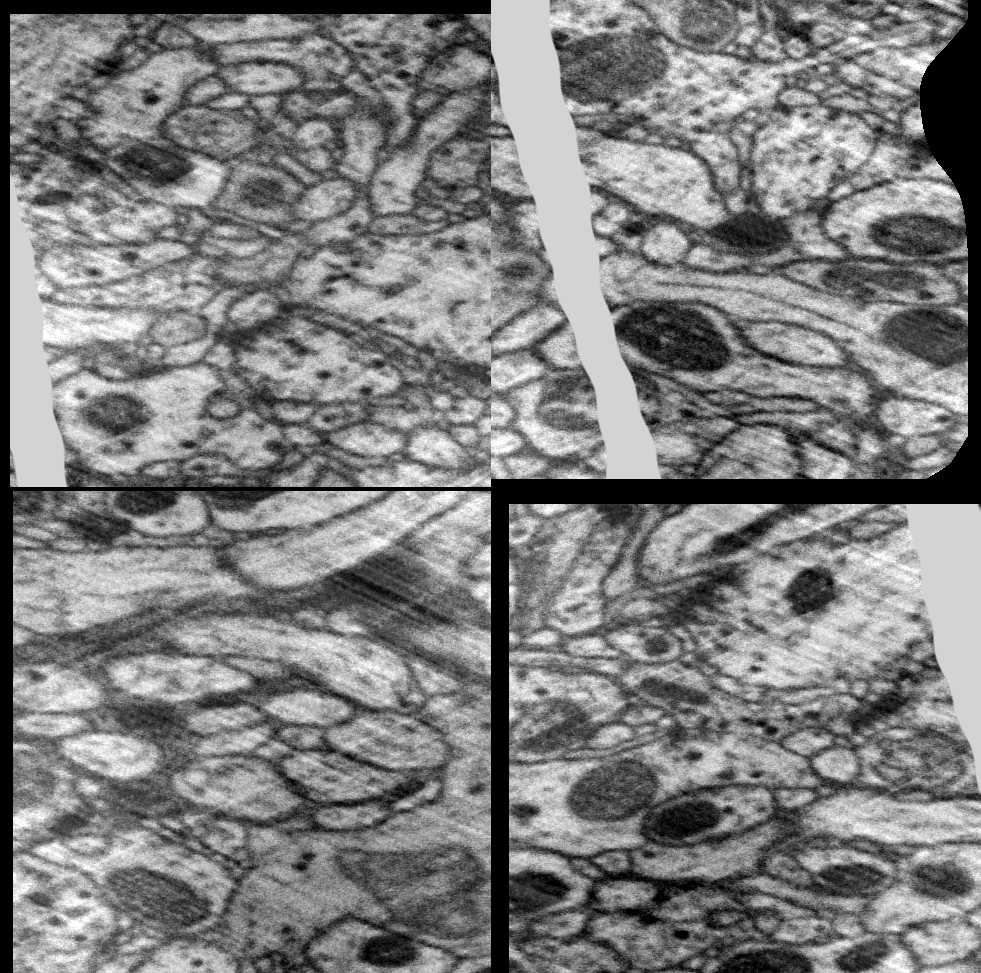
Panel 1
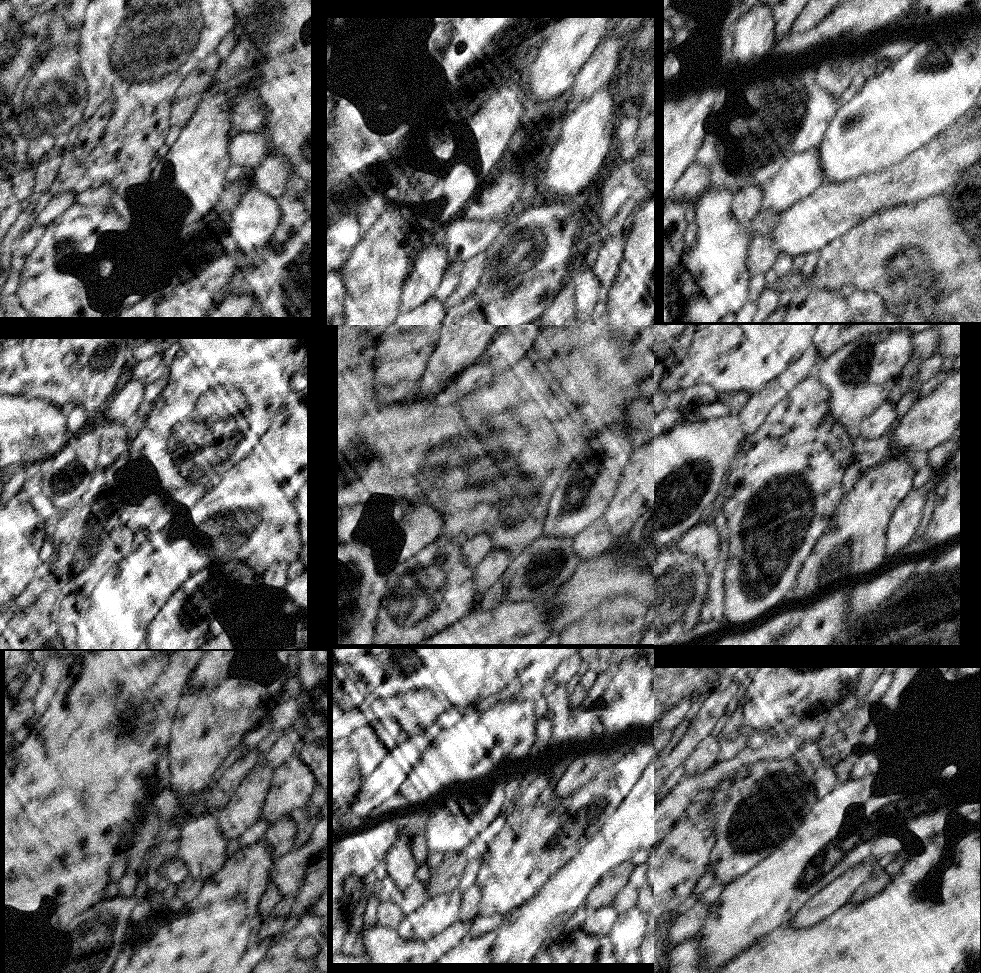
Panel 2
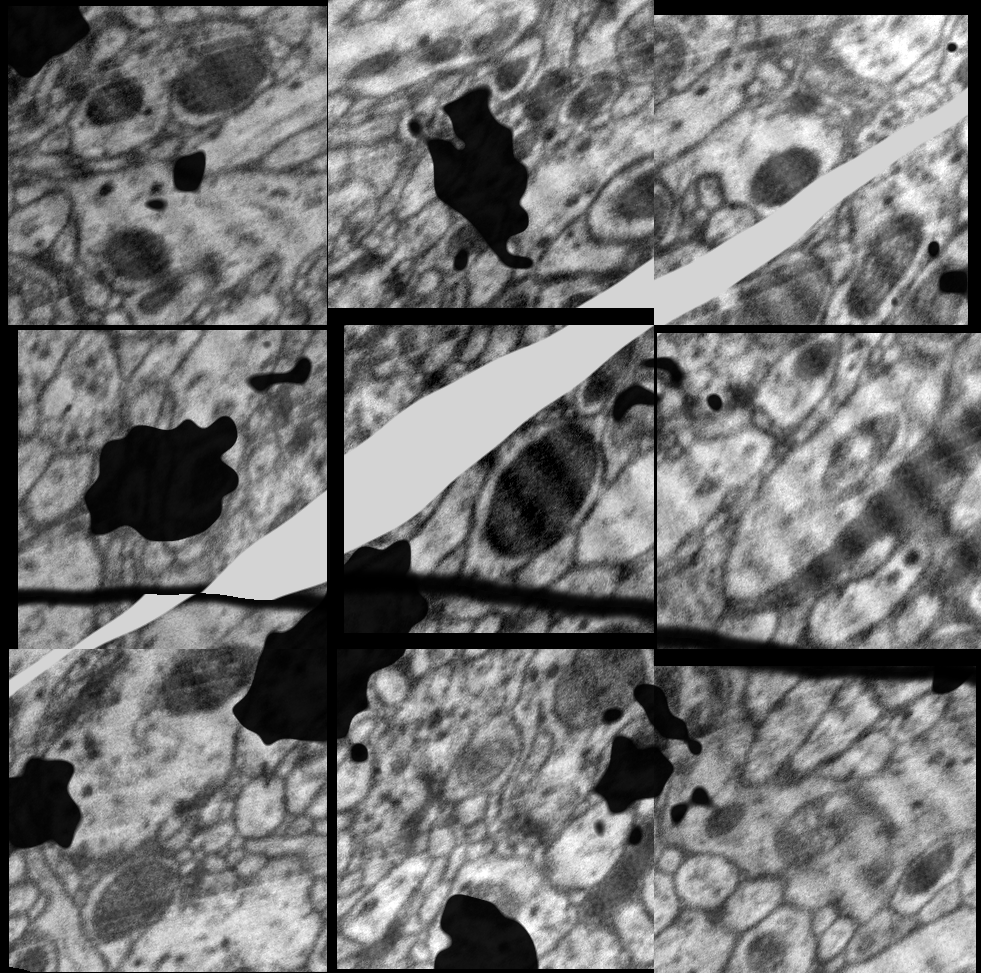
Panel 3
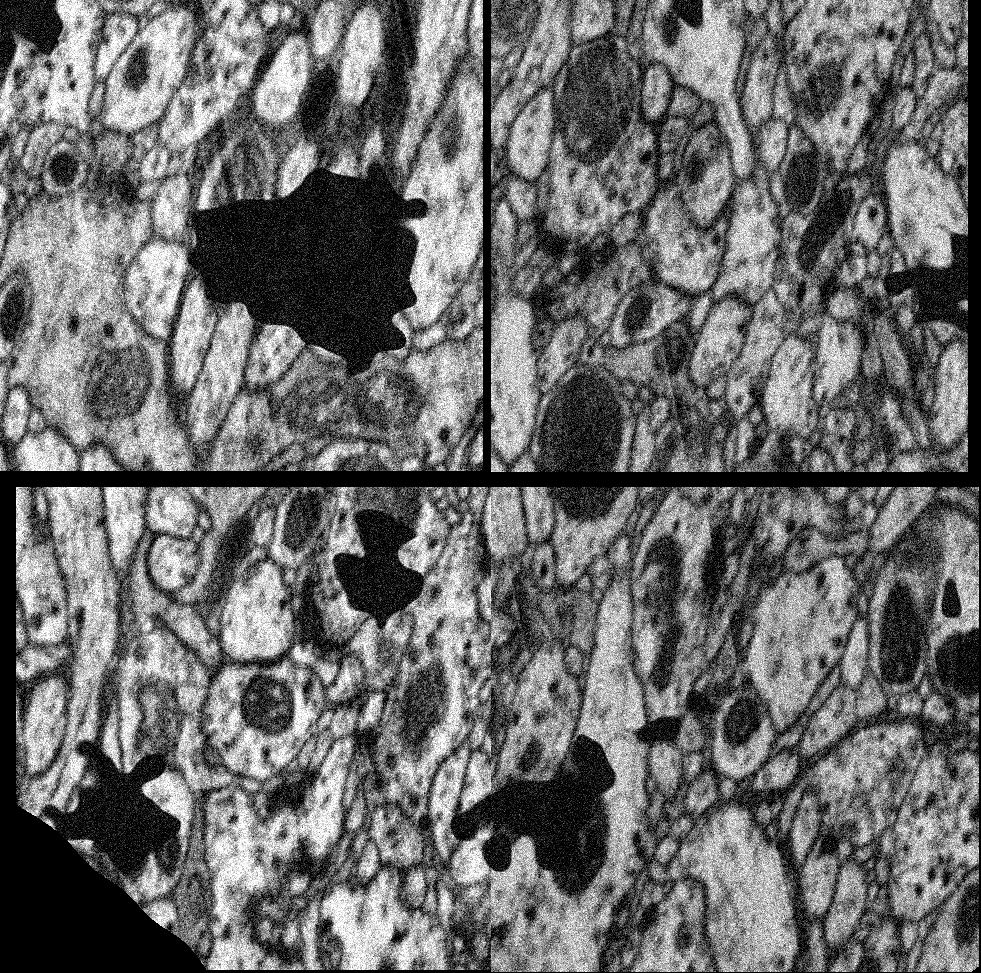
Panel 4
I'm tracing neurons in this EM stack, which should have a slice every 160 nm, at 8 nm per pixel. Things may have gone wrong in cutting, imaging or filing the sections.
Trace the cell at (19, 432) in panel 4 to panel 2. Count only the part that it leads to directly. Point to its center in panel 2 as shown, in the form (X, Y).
(489, 571)

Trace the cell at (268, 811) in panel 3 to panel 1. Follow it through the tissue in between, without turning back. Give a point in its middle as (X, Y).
(431, 447)

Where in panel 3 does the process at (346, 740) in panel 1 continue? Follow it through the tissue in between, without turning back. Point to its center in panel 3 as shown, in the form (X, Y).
(779, 736)

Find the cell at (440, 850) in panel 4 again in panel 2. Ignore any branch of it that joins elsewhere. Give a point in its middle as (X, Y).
(292, 785)

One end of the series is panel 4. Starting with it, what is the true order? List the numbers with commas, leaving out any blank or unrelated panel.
4, 3, 2, 1

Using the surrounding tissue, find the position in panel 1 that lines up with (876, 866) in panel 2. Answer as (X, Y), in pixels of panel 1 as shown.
(820, 535)

